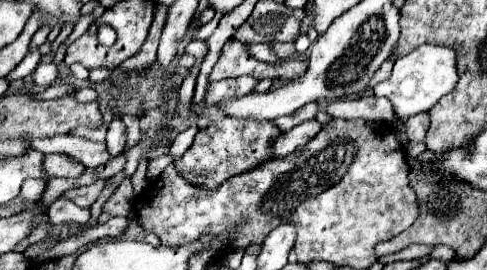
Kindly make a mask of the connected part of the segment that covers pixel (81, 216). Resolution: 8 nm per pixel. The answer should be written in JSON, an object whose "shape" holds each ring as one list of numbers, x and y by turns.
{"shape":[[56,199,48,211,46,211,48,219,58,225,58,223,76,223,80,227,84,227,90,219,90,209,84,209,84,207,78,207,76,203,68,201,68,199]]}

